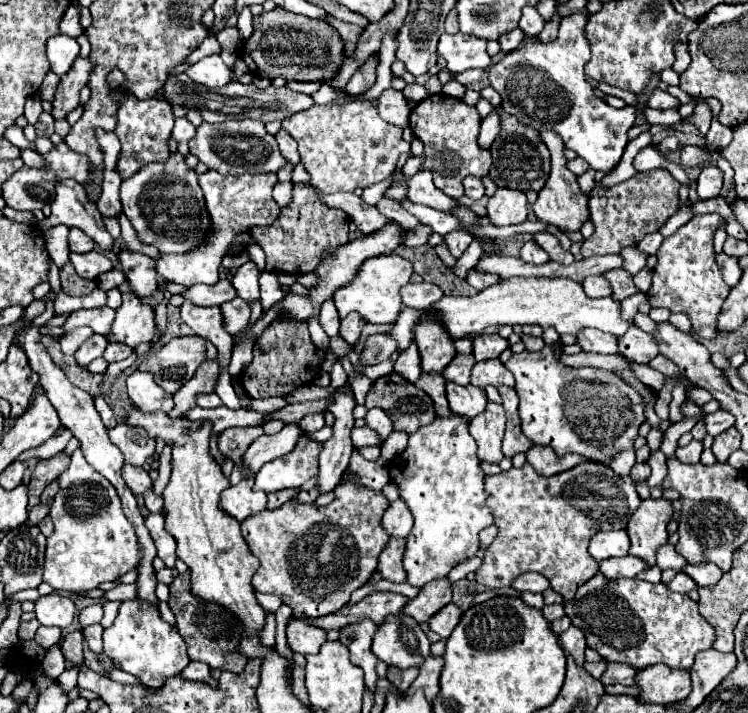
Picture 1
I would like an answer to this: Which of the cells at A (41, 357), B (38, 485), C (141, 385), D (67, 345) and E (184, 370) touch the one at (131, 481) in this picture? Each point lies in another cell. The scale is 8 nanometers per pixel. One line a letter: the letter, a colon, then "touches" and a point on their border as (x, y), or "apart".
A: touches (125, 482)
B: apart
C: apart
D: apart
E: apart

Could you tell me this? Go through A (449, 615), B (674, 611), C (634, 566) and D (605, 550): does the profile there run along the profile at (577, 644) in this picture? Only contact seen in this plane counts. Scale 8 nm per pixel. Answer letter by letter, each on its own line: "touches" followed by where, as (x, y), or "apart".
A: apart
B: touches (582, 632)
C: apart
D: apart

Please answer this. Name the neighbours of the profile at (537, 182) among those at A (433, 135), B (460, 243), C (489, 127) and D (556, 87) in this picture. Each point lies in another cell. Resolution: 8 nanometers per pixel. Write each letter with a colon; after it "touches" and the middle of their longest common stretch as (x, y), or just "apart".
A: touches (491, 162)
B: apart
C: touches (500, 129)
D: touches (519, 120)

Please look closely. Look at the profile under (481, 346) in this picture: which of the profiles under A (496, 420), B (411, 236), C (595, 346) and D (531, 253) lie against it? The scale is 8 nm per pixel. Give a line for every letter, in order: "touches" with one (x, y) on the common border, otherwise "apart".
A: apart
B: apart
C: apart
D: apart

